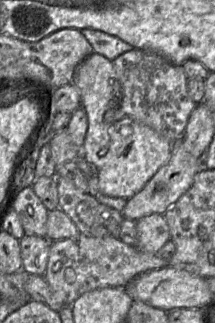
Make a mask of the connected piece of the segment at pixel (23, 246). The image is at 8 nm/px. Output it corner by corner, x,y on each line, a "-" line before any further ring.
25,234
19,243
23,269
42,276
47,267
51,240
44,236

